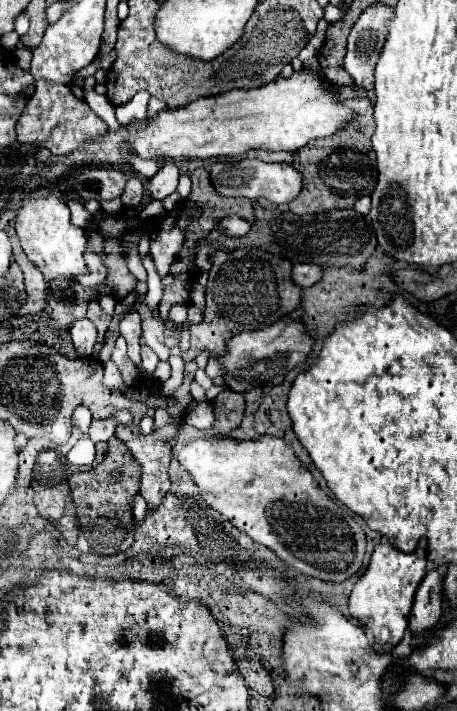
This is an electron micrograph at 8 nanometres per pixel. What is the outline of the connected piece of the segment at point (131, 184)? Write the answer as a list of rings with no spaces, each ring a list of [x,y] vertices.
[[[129,178],[127,186],[125,186],[125,192],[121,196],[121,202],[125,208],[137,208],[141,202],[143,202],[143,192],[145,192],[145,186],[139,178]]]

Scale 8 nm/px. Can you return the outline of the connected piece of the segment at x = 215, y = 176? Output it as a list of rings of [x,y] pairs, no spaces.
[[[245,158],[241,162],[217,162],[211,166],[211,182],[223,196],[243,196],[249,200],[269,200],[273,204],[289,204],[303,188],[301,174],[291,164],[267,164],[257,158]]]

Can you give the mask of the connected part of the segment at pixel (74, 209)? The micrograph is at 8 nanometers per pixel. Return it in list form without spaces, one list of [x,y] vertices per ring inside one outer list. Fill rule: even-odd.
[[[69,200],[67,206],[71,210],[71,224],[77,228],[87,228],[87,224],[91,220],[91,214],[87,212],[87,208],[77,200]]]

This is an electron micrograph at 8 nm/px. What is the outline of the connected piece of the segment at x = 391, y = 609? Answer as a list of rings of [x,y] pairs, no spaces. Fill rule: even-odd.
[[[425,540],[419,542],[419,546],[413,554],[397,552],[397,550],[393,550],[391,544],[379,544],[373,550],[373,556],[371,556],[371,562],[369,562],[365,574],[353,586],[353,592],[349,596],[349,614],[355,620],[363,622],[365,628],[373,630],[375,639],[373,648],[377,652],[381,652],[381,648],[383,650],[395,648],[405,634],[405,628],[409,622],[409,612],[413,606],[413,596],[415,596],[415,592],[417,592],[417,588],[427,572],[425,550],[427,550]],[[379,634],[390,634],[390,636],[387,639],[382,637],[380,640]],[[386,644],[387,646],[381,646]]]

